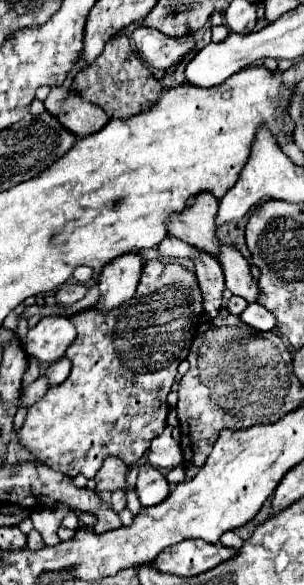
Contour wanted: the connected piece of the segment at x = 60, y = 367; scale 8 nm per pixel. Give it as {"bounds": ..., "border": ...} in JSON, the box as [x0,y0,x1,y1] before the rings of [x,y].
{"bounds":[47,358,71,386],"border":[[[61,358],[59,362],[53,362],[53,364],[47,368],[47,378],[49,378],[51,386],[55,386],[55,384],[65,382],[67,376],[69,376],[69,372],[71,372],[71,362],[69,362],[69,358]]]}

